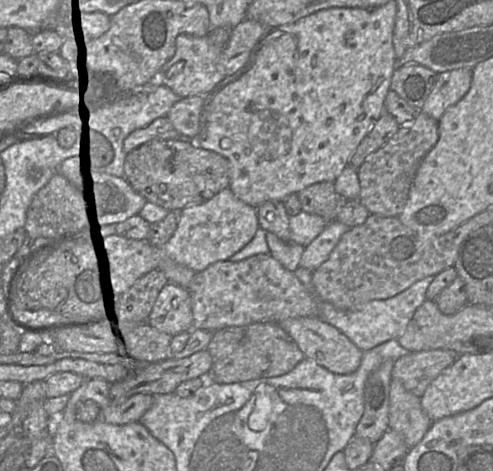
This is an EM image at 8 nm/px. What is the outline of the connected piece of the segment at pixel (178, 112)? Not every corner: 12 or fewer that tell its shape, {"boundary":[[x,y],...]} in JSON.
{"boundary":[[205,96],[180,99],[169,111],[178,132],[200,132]]}

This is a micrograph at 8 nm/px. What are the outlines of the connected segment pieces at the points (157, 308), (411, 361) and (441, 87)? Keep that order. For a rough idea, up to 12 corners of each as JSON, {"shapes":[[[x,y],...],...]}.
{"shapes":[[[168,283],[147,322],[173,337],[191,330],[189,291]],[[416,351],[394,362],[391,376],[421,397],[459,356]],[[472,69],[439,73],[419,111],[440,120],[469,91]]]}

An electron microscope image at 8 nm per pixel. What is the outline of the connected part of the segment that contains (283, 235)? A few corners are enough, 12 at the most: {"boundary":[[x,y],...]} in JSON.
{"boundary":[[283,201],[257,207],[259,227],[291,242],[289,215]]}

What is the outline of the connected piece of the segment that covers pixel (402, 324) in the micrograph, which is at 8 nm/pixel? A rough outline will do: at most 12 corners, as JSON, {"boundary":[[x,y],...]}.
{"boundary":[[435,276],[387,299],[343,310],[318,318],[363,352],[406,330]]}

